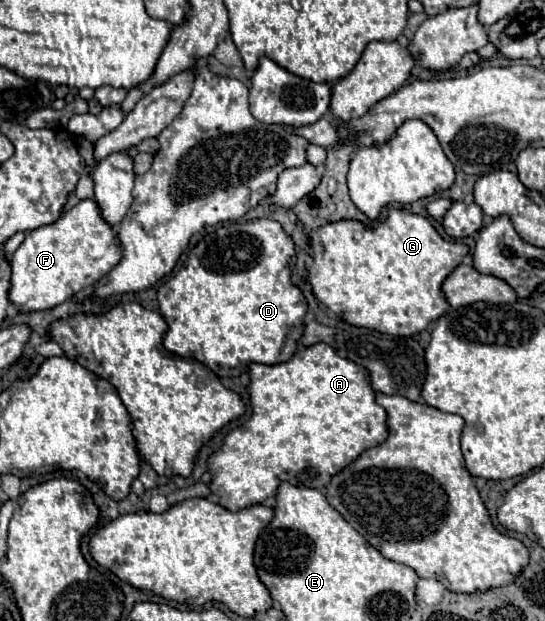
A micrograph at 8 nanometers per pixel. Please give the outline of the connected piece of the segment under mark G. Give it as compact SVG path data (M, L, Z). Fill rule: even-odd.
M389 209L389 217L373 229L353 219L327 223L325 227L319 227L317 231L313 231L313 235L309 235L309 245L313 263L307 269L307 275L315 297L349 325L401 337L423 331L431 321L439 319L447 311L449 305L441 293L441 283L469 253L467 245L445 241L429 223L429 219L399 209Z

